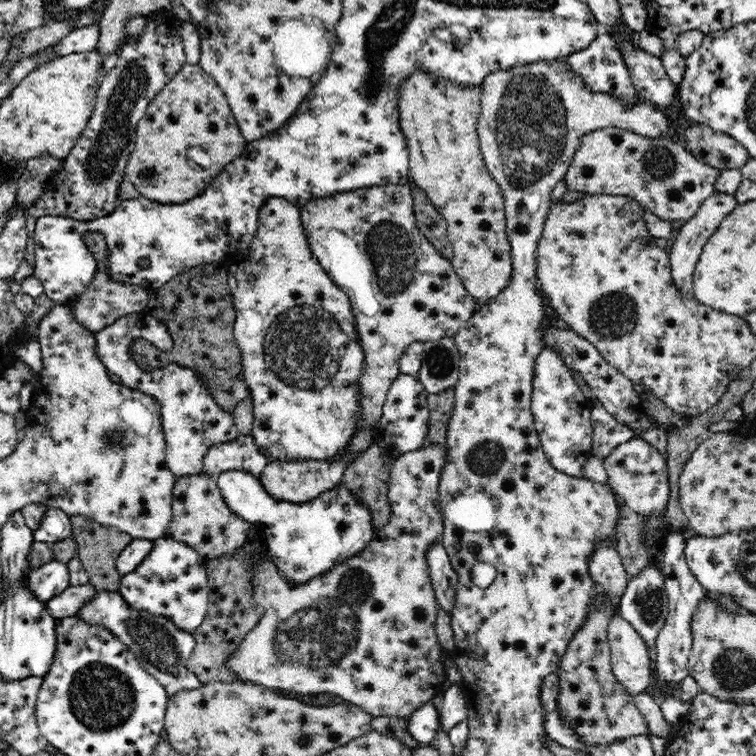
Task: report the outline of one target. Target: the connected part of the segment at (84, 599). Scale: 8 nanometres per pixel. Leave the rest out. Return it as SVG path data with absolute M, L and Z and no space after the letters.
M86 584L83 586L70 586L62 594L45 601L50 615L55 620L78 614L98 596L97 586Z

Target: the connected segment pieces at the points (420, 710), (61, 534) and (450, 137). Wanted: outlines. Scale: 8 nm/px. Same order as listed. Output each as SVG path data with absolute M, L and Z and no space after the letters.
M424 701L407 717L408 730L420 746L431 745L440 725L439 713L432 701Z
M48 508L39 521L38 528L33 531L36 541L49 545L72 538L73 528L68 516L60 508Z
M414 69L404 80L399 90L399 127L407 141L409 162L407 178L418 186L439 216L446 222L447 238L450 239L453 256L452 266L462 279L466 290L478 302L484 305L488 300L501 294L509 286L512 278L513 260L511 246L505 227L505 205L503 190L485 165L479 146L477 134L478 114L481 104L481 87L464 86L442 78L439 74L431 74L426 69Z

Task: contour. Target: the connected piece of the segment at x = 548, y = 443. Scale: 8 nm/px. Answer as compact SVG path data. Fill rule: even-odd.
M544 348L543 352L535 357L532 388L531 413L546 458L558 472L564 472L574 478L586 478L582 468L584 468L586 460L592 456L592 432L594 432L592 423L590 423L592 402L586 399L586 396L580 391L578 383L572 377L571 370L566 368L566 365L562 362L562 357L558 357L555 351L550 348Z

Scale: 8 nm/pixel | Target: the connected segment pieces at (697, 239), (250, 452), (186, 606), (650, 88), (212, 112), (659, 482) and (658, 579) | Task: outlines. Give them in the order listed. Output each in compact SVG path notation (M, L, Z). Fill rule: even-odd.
M714 192L708 196L707 200L700 206L696 215L686 221L679 231L675 233L672 241L669 261L671 266L671 273L677 288L680 289L686 297L692 297L694 291L692 290L693 274L695 266L705 246L707 240L717 231L722 219L730 215L734 208L738 207L738 200L734 193L728 192Z
M238 435L226 444L214 444L203 460L203 472L216 478L227 469L246 469L260 477L268 464L251 435Z
M170 536L153 540L154 550L137 568L136 572L122 576L118 593L130 605L130 609L147 611L154 616L165 617L178 629L193 634L206 619L209 598L206 561L186 544L176 543Z
M622 20L614 24L614 35L618 37L620 52L639 97L662 111L673 107L678 86L667 76L662 61L638 44L633 44L638 32L630 29Z
M184 64L170 83L166 84L166 87L150 102L142 120L139 120L138 127L135 129L135 148L134 152L130 153L125 178L134 183L141 197L161 204L182 204L184 201L200 196L211 180L218 176L227 164L238 158L246 144L248 142L242 137L226 96L215 83L214 78L199 65ZM190 146L206 149L214 162L210 170L198 171L188 168L186 151Z
M635 436L624 444L616 445L603 459L603 467L606 469L607 486L634 514L642 518L660 518L665 514L670 496L667 464L658 450L642 439L642 436Z
M647 564L642 570L642 574L633 576L628 580L626 591L621 596L617 614L624 618L636 632L642 637L642 640L648 644L648 655L652 659L652 666L656 660L655 642L658 638L660 629L664 627L669 612L669 596L665 590L665 579L661 570L658 570L654 564Z

